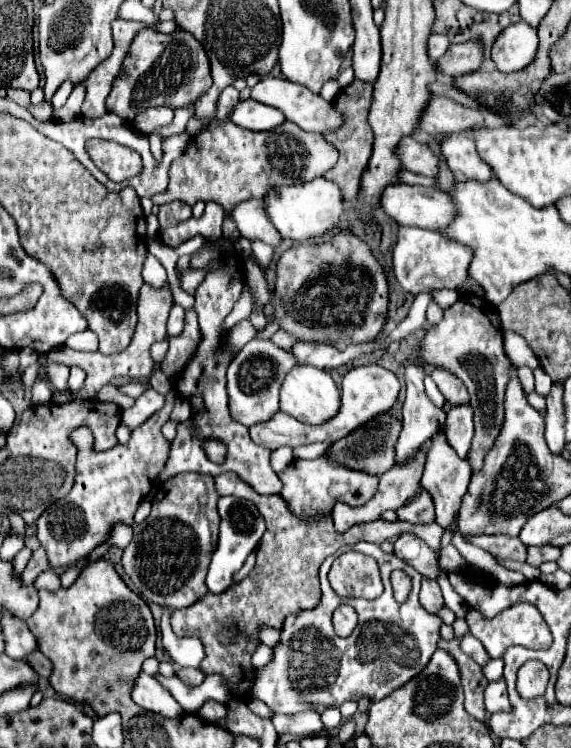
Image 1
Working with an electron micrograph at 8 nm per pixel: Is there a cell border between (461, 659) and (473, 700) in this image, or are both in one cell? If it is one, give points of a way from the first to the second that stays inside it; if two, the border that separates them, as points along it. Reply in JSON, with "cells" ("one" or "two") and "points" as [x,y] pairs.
{"cells":"one","points":[[471,699]]}

